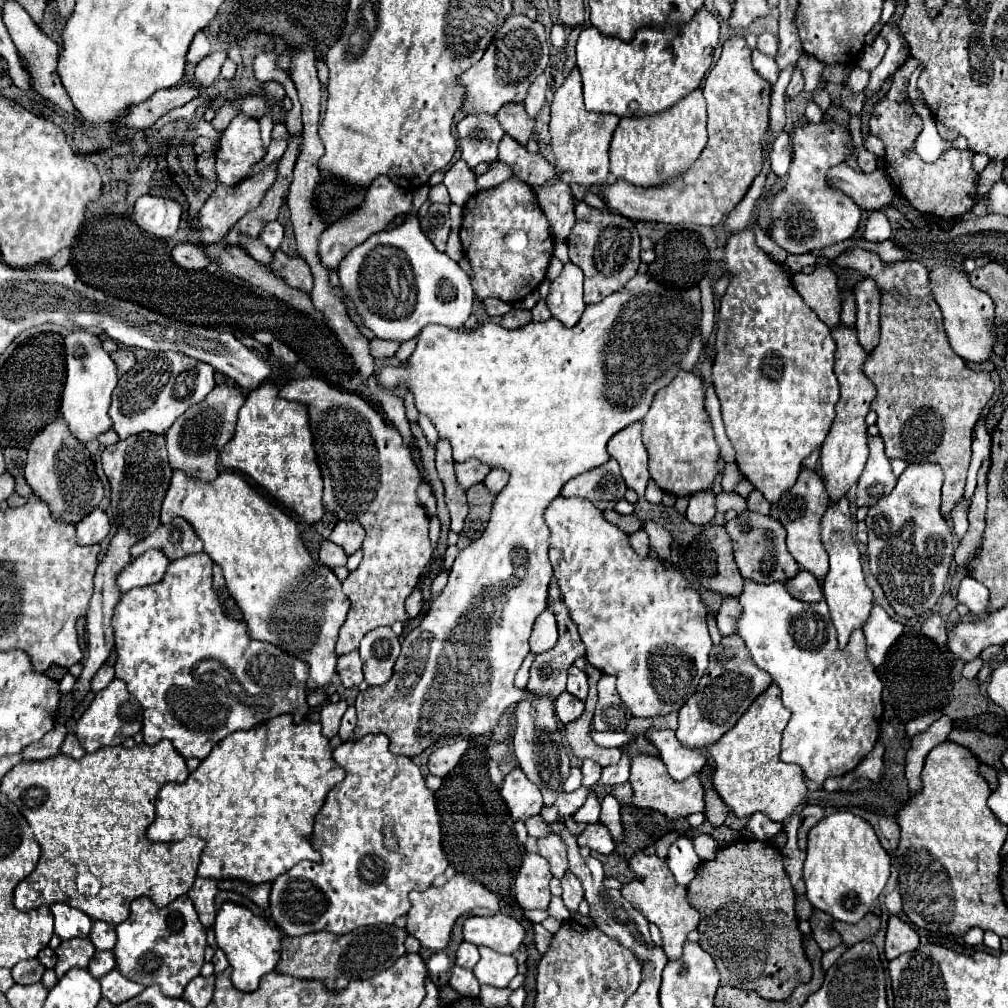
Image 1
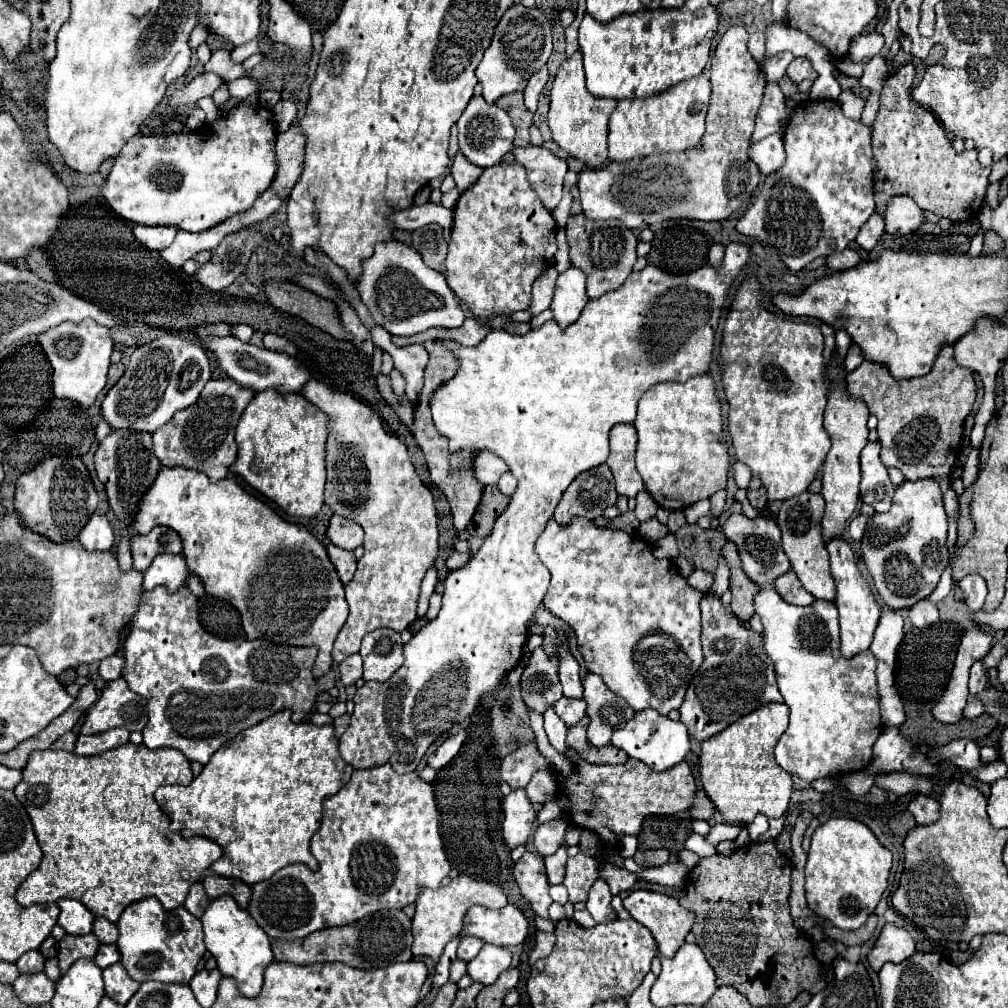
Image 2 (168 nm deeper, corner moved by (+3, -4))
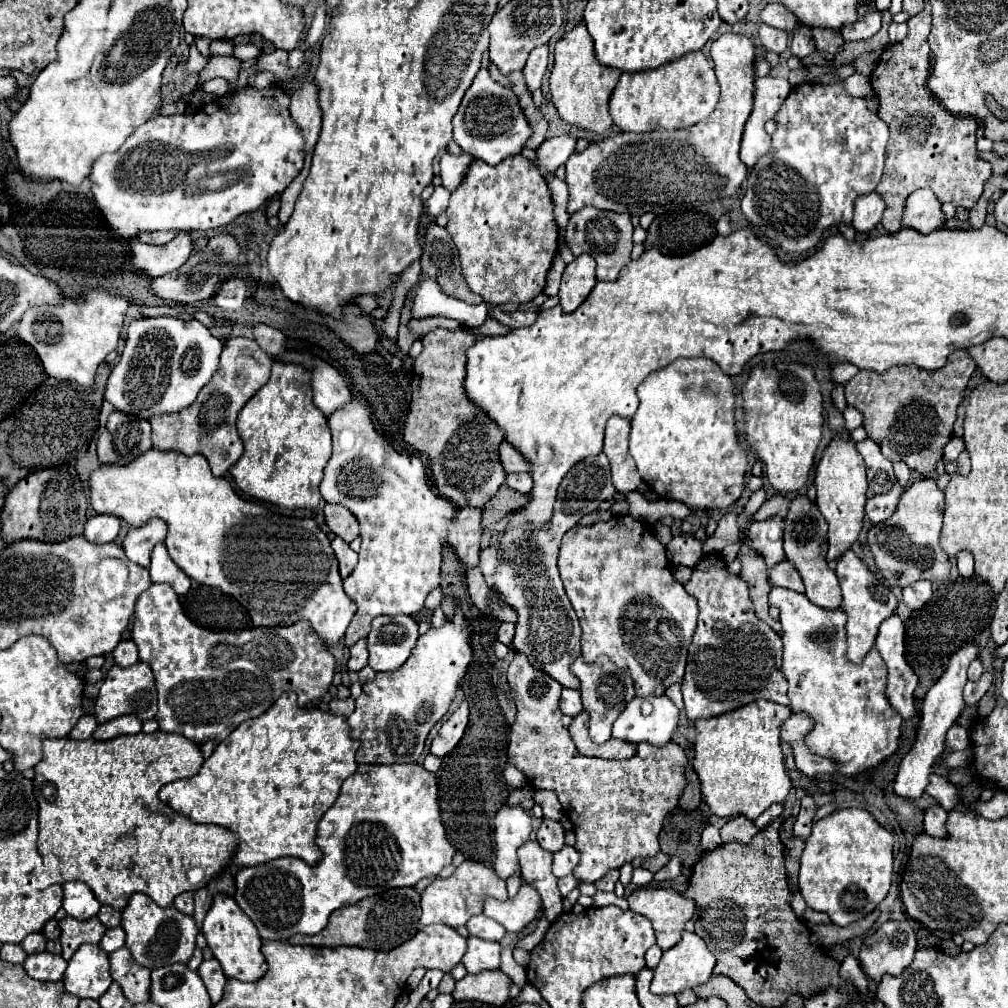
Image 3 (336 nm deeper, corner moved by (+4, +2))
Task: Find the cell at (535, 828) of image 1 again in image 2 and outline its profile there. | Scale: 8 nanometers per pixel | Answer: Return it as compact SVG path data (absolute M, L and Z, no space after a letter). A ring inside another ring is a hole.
M558 817L550 823L542 823L538 825L536 833L534 833L534 847L540 855L552 855L560 845L562 845L562 839L564 839L564 833L566 833L566 819L564 817Z

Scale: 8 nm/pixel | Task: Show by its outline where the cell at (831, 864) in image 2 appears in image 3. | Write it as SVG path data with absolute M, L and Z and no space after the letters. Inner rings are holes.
M841 809L813 825L813 831L807 839L807 845L801 855L799 869L799 893L807 905L815 911L823 911L831 917L835 925L849 925L871 913L889 893L893 877L893 837L881 827L873 815L865 809Z

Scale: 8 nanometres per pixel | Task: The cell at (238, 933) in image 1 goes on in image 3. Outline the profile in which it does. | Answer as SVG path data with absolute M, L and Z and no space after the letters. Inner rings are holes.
M223 893L219 897L215 897L215 901L203 921L203 935L227 977L233 977L239 981L257 981L265 975L267 963L261 953L261 937L259 937L255 925L251 925L251 919L241 911L241 907L235 903L233 897L223 895Z

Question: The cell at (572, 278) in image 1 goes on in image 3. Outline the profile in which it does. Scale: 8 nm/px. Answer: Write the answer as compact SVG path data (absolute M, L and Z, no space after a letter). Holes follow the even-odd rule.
M587 253L575 257L561 279L561 289L559 289L559 299L561 299L561 307L563 313L571 313L575 311L591 293L591 289L595 287L597 279L595 279L595 259Z

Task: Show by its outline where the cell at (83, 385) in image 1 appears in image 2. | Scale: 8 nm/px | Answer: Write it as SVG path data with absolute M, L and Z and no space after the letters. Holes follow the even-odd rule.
M86 319L82 323L60 323L52 331L38 335L38 343L46 351L54 371L52 387L58 399L72 401L82 409L94 405L98 393L104 389L108 379L110 353L114 349L114 341L110 333L112 331L108 331L106 327L100 327Z

